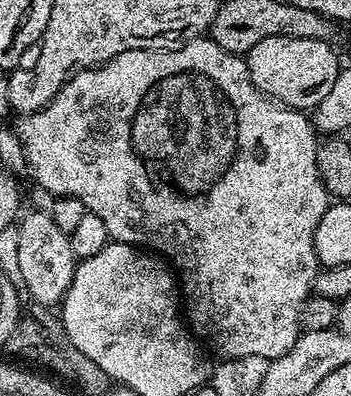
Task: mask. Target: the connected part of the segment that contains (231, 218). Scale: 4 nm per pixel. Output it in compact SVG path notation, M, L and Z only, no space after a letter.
M209 37L196 38L184 44L179 51L125 51L107 63L76 73L48 106L25 116L21 122L16 132L26 150L29 174L34 174L35 181L50 197L67 195L76 197L76 201L84 201L86 210L96 213L96 217L104 221L113 242L149 249L169 260L180 280L180 295L184 300L188 326L207 348L210 346L212 350L219 351L222 359L264 357L271 360L279 359L292 349L292 345L296 345L302 326L302 303L312 294L314 278L320 270L314 248L316 225L320 225L320 217L324 217L332 197L318 178L316 149L320 139L313 122L303 112L282 106L256 87L241 54L225 51Z

